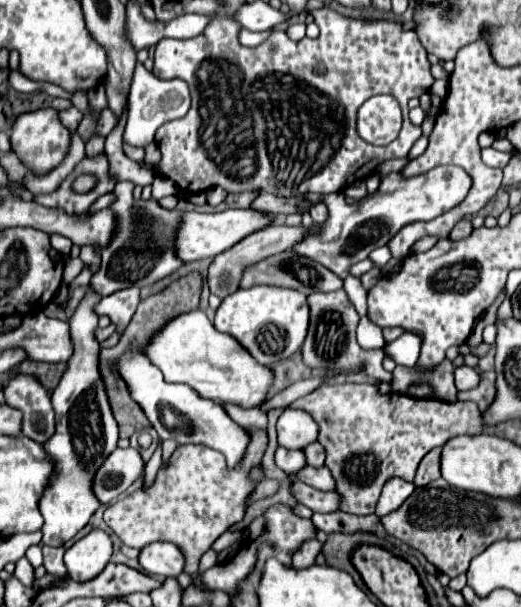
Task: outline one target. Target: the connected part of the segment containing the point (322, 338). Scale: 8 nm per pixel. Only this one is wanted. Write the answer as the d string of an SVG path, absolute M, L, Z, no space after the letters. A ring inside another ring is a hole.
M340 288L338 292L314 292L308 296L310 304L310 328L306 342L302 346L304 364L312 368L344 368L350 372L358 370L358 366L364 362L364 372L378 382L390 382L392 374L382 368L382 350L362 350L356 342L356 326L358 326L358 312L350 304L346 292Z

